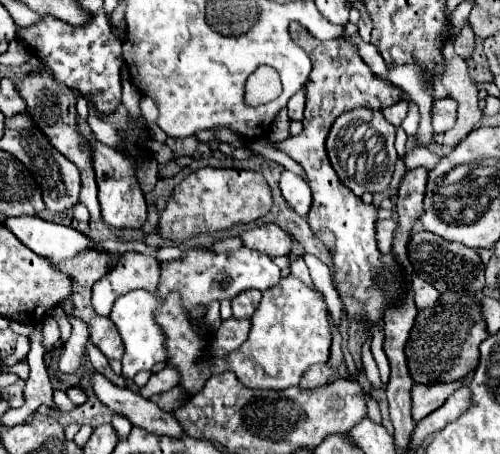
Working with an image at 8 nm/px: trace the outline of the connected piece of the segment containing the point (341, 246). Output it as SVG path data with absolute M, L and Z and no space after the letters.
M292 22L288 30L290 30L290 38L300 48L304 48L306 54L310 56L312 72L306 82L308 100L302 120L304 130L298 136L290 136L282 142L274 142L274 148L288 154L306 170L306 182L310 184L314 194L312 196L314 202L308 212L308 224L312 232L318 236L322 230L330 230L336 236L334 248L328 252L334 264L334 284L344 302L346 316L354 322L370 324L370 328L376 328L376 324L382 322L386 308L402 302L408 288L406 270L396 260L394 254L382 254L378 250L378 240L374 230L378 220L378 210L374 206L366 206L356 194L352 194L338 180L326 156L324 142L334 118L338 118L342 112L354 110L358 106L384 110L402 98L402 90L394 84L384 82L368 68L368 64L360 58L358 46L352 42L352 38L346 36L332 42L320 42L306 28L302 28L300 22Z

